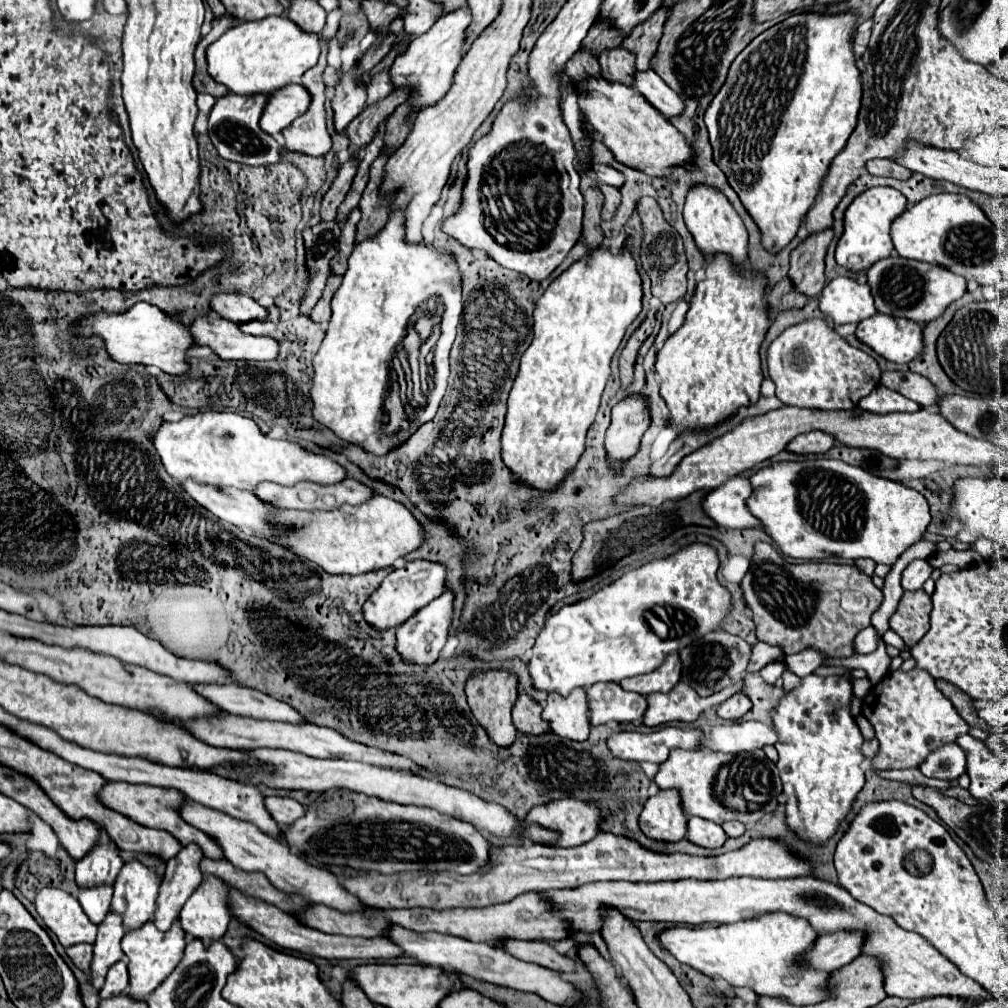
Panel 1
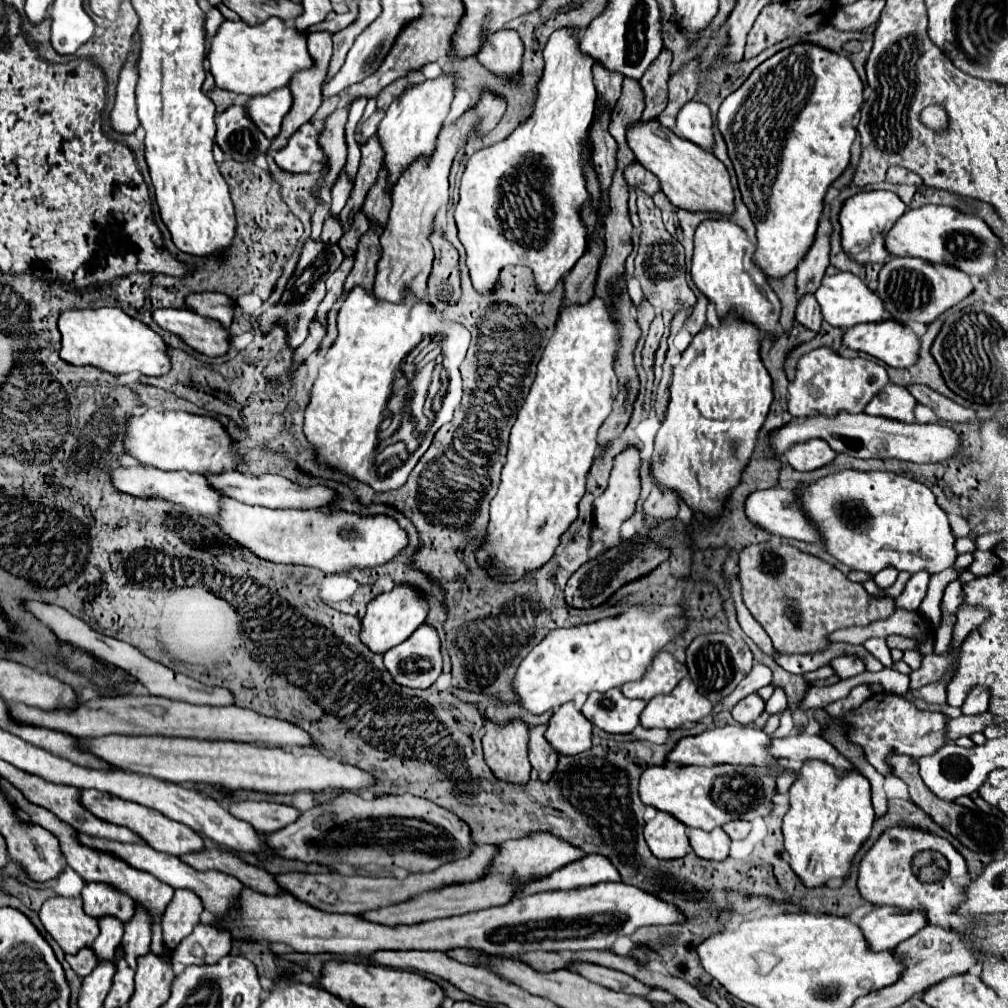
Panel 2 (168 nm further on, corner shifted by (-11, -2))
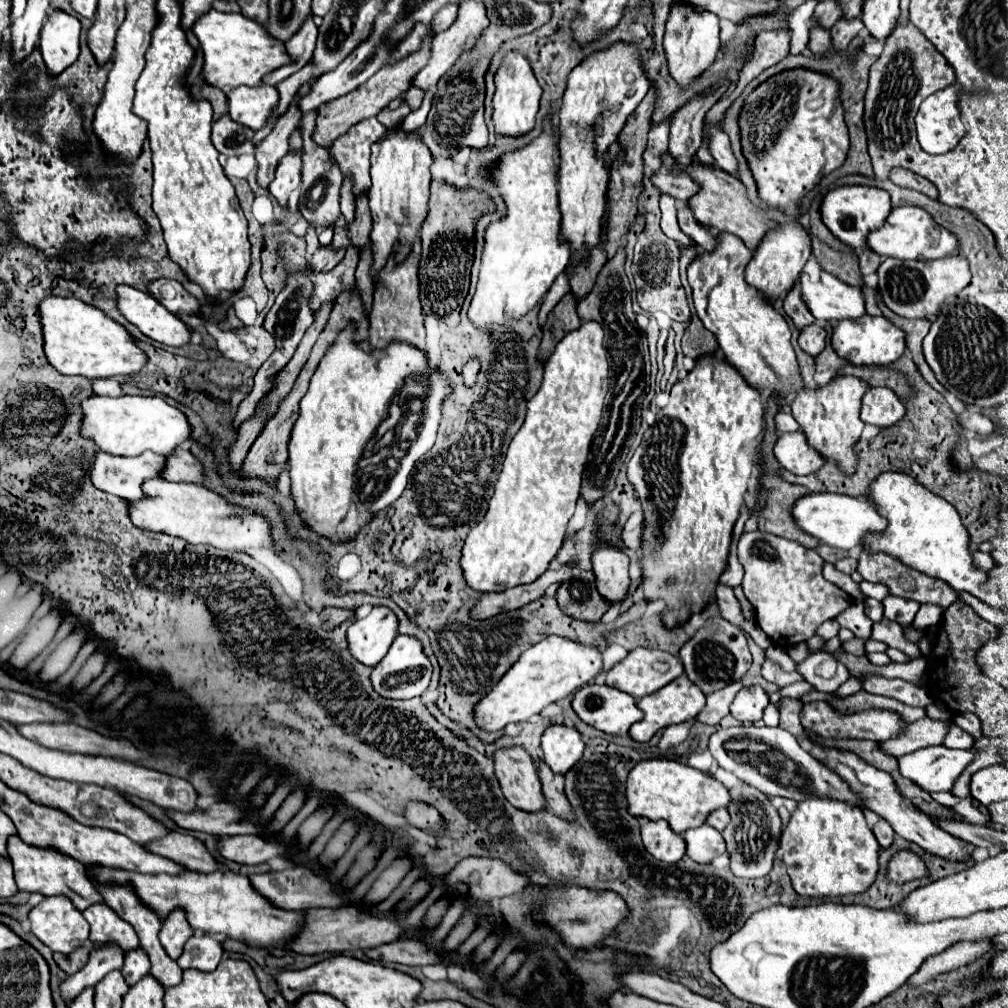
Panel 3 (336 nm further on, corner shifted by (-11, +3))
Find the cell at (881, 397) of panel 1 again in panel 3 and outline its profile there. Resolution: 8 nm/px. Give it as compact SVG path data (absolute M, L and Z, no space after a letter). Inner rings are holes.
M870 387L862 399L860 419L864 423L892 427L906 413L904 401L888 387Z

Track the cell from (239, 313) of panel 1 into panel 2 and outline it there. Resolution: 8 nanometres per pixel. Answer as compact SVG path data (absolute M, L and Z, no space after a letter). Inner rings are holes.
M202 292L202 294L188 294L184 298L184 304L188 310L200 314L202 318L216 320L220 326L226 326L232 322L234 316L234 302L220 294L220 292Z

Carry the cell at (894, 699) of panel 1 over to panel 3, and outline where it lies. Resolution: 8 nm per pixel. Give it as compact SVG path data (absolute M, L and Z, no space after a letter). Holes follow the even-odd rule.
M812 701L802 707L800 721L806 731L814 731L822 739L870 739L870 741L888 741L892 737L900 737L900 733L908 727L902 715L892 709L862 709L856 713L840 713L832 709L826 701Z

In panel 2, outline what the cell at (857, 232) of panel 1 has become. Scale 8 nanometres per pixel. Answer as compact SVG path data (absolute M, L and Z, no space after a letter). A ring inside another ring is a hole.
M858 192L850 196L840 210L838 222L840 222L840 240L842 250L856 262L868 264L868 262L884 262L888 256L888 250L884 246L884 238L888 230L896 224L896 220L906 212L904 202L896 198L894 192Z

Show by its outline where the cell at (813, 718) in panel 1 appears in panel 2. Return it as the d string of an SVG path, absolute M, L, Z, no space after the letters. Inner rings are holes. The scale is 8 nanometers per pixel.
M804 762L800 776L790 788L790 810L784 816L784 848L790 854L790 868L806 888L826 886L830 880L844 880L850 874L854 856L870 838L874 808L870 802L870 782L862 774L838 778L826 762Z

